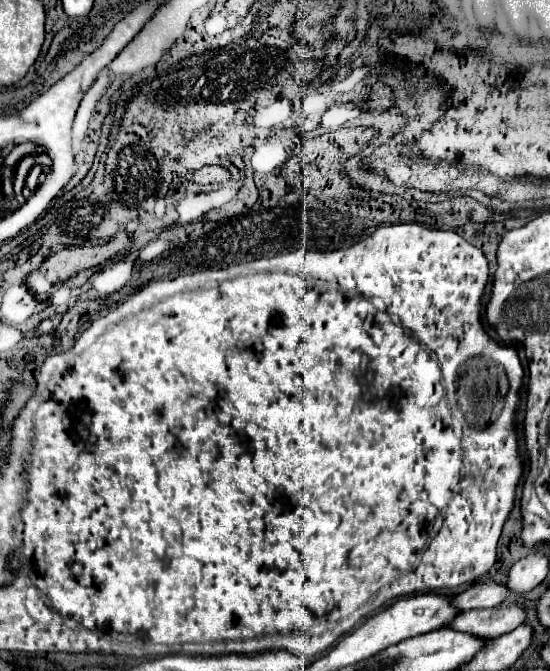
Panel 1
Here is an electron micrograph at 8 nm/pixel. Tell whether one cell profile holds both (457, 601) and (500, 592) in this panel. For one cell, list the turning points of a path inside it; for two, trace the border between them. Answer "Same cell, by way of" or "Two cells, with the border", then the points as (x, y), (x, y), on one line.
Same cell, by way of (479, 601)

